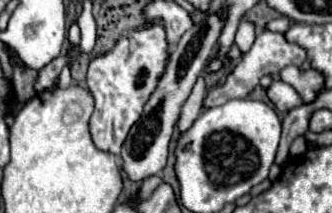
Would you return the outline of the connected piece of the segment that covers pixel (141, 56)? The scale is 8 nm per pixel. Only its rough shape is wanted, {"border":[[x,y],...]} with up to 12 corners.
{"border":[[161,25],[91,59],[97,149],[119,153],[165,69]]}

